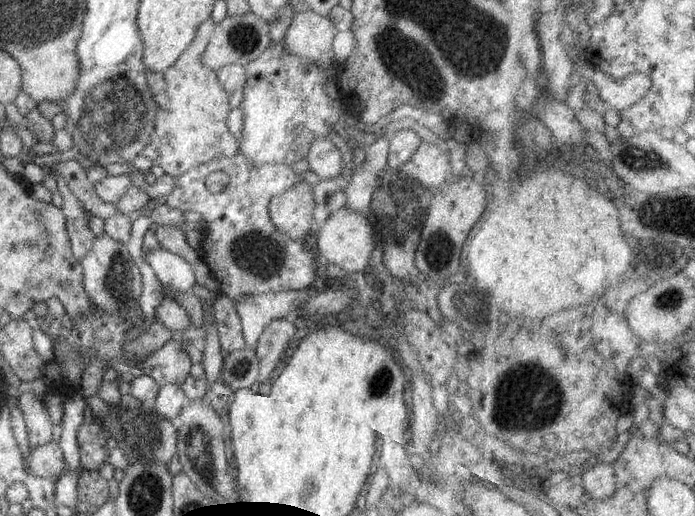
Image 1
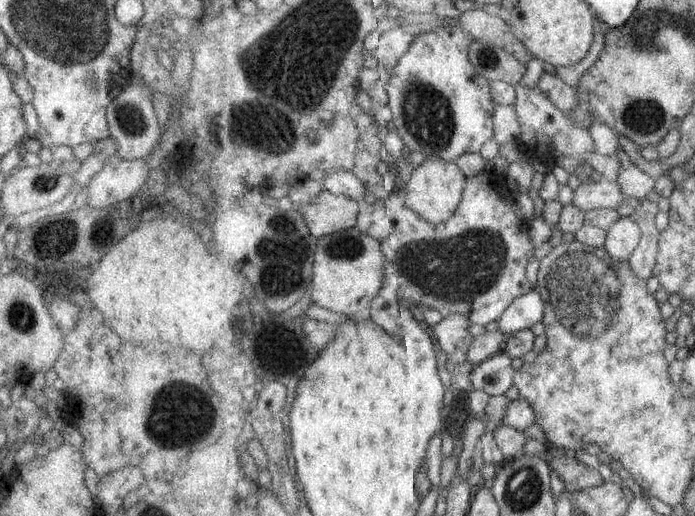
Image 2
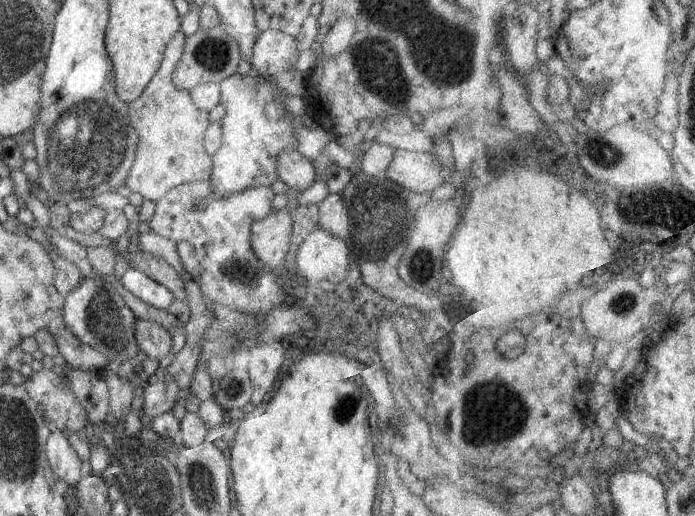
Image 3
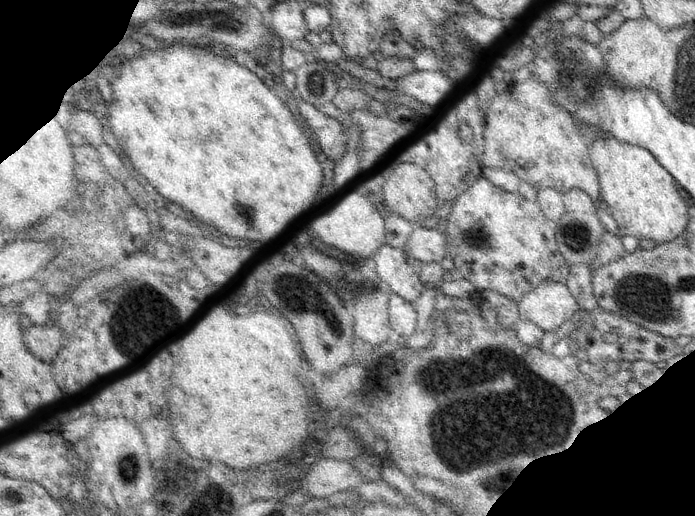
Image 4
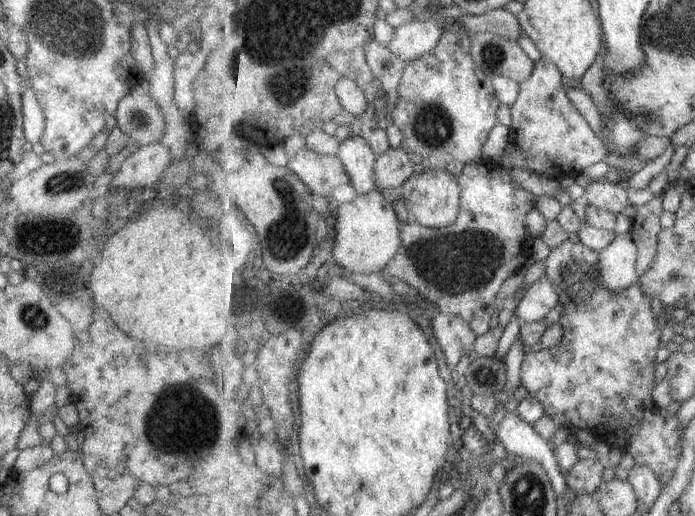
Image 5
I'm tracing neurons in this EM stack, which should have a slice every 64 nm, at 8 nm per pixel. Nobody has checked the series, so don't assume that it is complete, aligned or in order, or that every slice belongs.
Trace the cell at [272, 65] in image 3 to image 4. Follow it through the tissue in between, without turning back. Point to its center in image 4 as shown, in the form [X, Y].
[548, 305]

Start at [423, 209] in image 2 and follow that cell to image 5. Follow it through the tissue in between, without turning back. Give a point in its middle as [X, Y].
[433, 199]

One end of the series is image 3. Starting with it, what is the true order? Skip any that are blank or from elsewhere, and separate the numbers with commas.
3, 1, 4, 5, 2

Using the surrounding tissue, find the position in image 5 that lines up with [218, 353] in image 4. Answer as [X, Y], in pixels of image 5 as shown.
[190, 313]

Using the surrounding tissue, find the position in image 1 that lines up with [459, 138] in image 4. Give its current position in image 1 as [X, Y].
[224, 184]

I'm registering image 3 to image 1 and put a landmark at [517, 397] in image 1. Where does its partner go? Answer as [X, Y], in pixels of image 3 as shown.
[485, 409]

